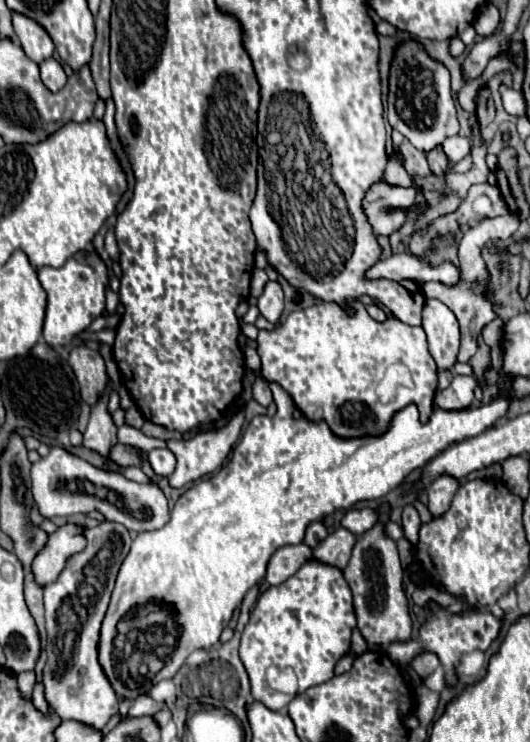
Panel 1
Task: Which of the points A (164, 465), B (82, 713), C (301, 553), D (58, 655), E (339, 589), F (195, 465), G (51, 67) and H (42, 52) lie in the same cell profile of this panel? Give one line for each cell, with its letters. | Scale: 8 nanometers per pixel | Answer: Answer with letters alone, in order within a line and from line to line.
A
B D
C
E
F
G
H

